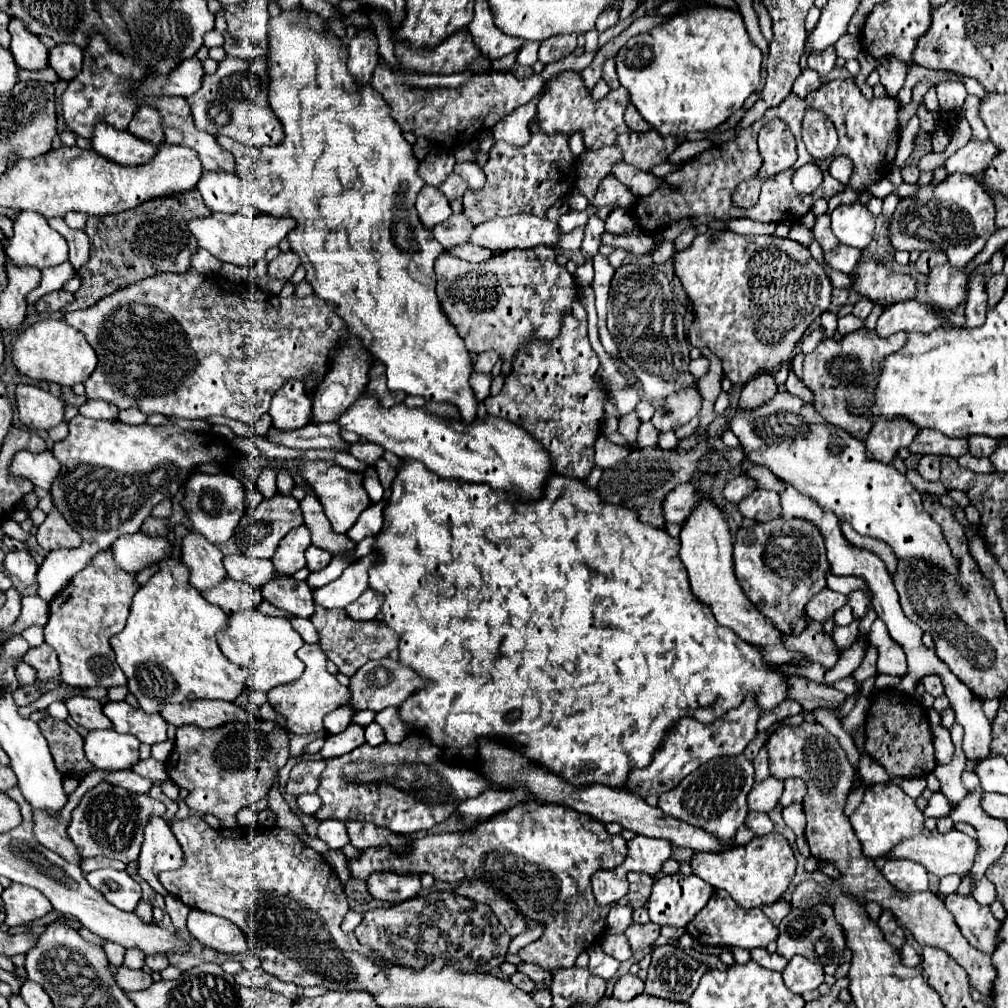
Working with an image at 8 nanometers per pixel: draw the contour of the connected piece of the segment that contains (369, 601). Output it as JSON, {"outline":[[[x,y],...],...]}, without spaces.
{"outline":[[[369,588],[353,604],[349,604],[349,608],[345,608],[345,612],[353,620],[373,620],[379,614],[379,608],[381,608],[381,596],[377,596],[377,592],[371,592],[371,588]]]}

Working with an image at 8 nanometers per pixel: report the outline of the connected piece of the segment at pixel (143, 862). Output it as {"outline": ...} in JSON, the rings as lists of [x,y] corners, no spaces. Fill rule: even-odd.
{"outline":[[[153,816],[153,820],[149,820],[149,824],[145,826],[145,840],[141,844],[139,854],[141,878],[147,880],[155,892],[167,896],[167,890],[157,880],[157,874],[163,870],[177,870],[181,866],[183,866],[183,852],[169,824],[161,816]]]}

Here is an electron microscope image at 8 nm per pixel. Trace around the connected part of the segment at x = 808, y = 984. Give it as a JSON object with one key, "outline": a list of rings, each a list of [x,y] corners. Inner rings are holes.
{"outline":[[[803,956],[791,958],[783,970],[785,986],[795,994],[817,990],[823,984],[823,976],[825,976],[823,966],[817,962],[805,960]]]}

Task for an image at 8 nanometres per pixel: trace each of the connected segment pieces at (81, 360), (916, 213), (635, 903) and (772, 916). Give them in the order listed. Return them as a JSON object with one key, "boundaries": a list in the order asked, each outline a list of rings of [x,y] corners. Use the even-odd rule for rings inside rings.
{"boundaries":[[[[43,320],[33,326],[27,326],[17,334],[13,344],[13,364],[23,376],[29,376],[37,382],[55,382],[59,386],[75,386],[85,382],[97,366],[97,356],[85,336],[69,326],[63,320]]],[[[957,174],[947,176],[943,184],[927,184],[919,188],[913,196],[901,198],[889,220],[887,238],[893,250],[939,250],[947,254],[953,268],[963,268],[983,250],[985,242],[995,230],[995,206],[989,194],[973,176]]],[[[629,872],[629,894],[619,900],[619,904],[625,904],[629,908],[641,908],[647,904],[651,896],[653,876],[647,876],[645,872]]],[[[783,898],[777,900],[777,902],[771,904],[771,906],[763,906],[765,916],[767,916],[775,926],[779,926],[779,922],[789,914],[789,910],[791,910],[791,906],[789,906],[789,902],[785,902]]]]}

